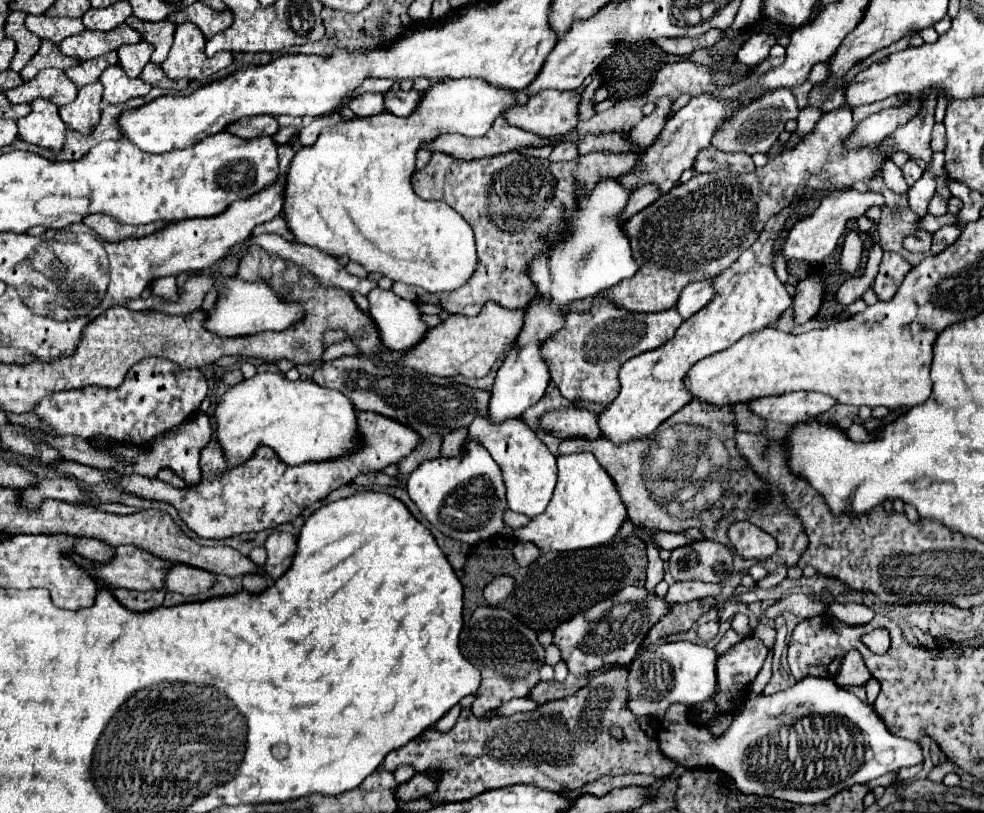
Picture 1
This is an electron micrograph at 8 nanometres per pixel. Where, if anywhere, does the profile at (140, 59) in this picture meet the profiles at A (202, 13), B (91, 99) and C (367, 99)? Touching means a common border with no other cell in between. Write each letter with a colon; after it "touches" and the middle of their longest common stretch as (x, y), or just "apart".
A: apart
B: apart
C: apart

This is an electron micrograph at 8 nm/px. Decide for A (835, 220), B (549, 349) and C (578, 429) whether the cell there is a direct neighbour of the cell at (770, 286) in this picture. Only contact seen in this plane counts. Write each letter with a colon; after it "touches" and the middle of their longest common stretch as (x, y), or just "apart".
A: touches (775, 270)
B: touches (638, 355)
C: touches (598, 424)

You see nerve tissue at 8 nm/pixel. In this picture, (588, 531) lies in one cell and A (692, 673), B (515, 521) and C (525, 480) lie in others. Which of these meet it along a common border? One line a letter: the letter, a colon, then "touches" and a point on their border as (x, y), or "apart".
A: apart
B: touches (524, 525)
C: touches (552, 491)

